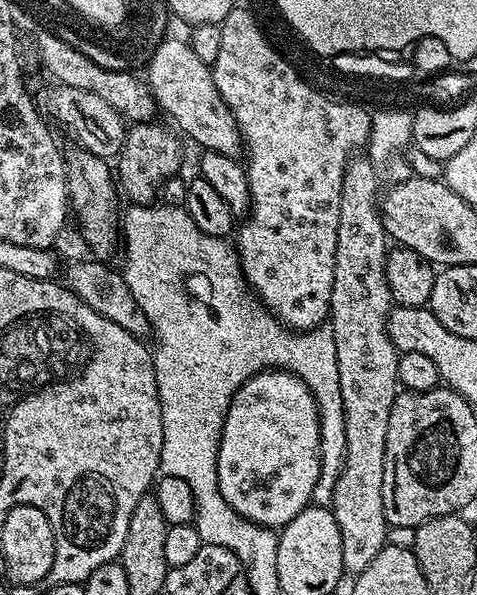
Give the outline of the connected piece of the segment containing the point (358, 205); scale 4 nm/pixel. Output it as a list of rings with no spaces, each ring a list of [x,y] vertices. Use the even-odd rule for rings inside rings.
[[[359,157],[351,158],[346,164],[346,173],[342,182],[342,196],[340,197],[340,221],[336,229],[336,257],[334,258],[334,280],[332,281],[332,293],[330,294],[330,314],[328,316],[328,330],[332,333],[334,344],[336,345],[336,365],[338,366],[338,384],[340,385],[340,397],[344,405],[344,431],[346,433],[346,459],[342,462],[342,472],[338,474],[338,480],[334,486],[334,497],[332,500],[332,510],[336,517],[336,525],[340,525],[340,537],[344,545],[344,565],[343,572],[347,576],[356,577],[364,569],[368,569],[368,565],[372,565],[372,561],[376,558],[376,553],[380,553],[380,549],[388,546],[386,539],[386,531],[388,532],[388,524],[384,517],[384,465],[386,464],[386,438],[388,437],[388,413],[390,407],[394,403],[395,397],[400,390],[398,382],[398,357],[400,352],[394,348],[394,343],[390,340],[390,335],[386,331],[386,320],[389,319],[392,310],[392,300],[390,298],[390,290],[388,289],[388,281],[386,280],[386,257],[388,254],[388,236],[386,234],[386,226],[382,223],[380,207],[376,200],[379,198],[380,190],[378,191],[378,171],[366,159],[358,159]]]

